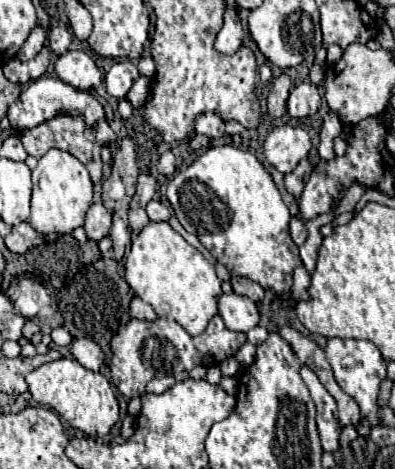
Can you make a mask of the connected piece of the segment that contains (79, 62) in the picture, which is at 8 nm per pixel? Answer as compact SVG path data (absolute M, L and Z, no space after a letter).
M67 51L55 63L57 77L81 91L95 91L103 83L103 73L85 51Z

